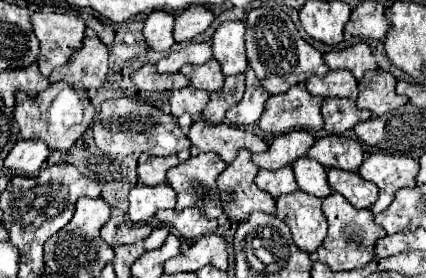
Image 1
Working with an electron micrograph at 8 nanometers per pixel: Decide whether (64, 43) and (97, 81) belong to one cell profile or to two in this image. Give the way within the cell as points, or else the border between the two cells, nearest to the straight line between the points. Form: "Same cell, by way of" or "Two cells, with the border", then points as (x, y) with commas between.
Two cells, with the border (48, 79), (57, 67), (64, 66), (64, 64), (70, 62), (72, 56), (83, 48), (84, 38), (87, 37)

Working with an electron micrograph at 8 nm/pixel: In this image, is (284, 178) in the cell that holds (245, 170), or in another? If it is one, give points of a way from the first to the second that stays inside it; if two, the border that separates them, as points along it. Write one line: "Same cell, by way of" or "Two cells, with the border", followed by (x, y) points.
Two cells, with the border (259, 169), (258, 175), (255, 179), (256, 186), (258, 186), (260, 190), (267, 192), (267, 195), (270, 195), (272, 198), (275, 199)

